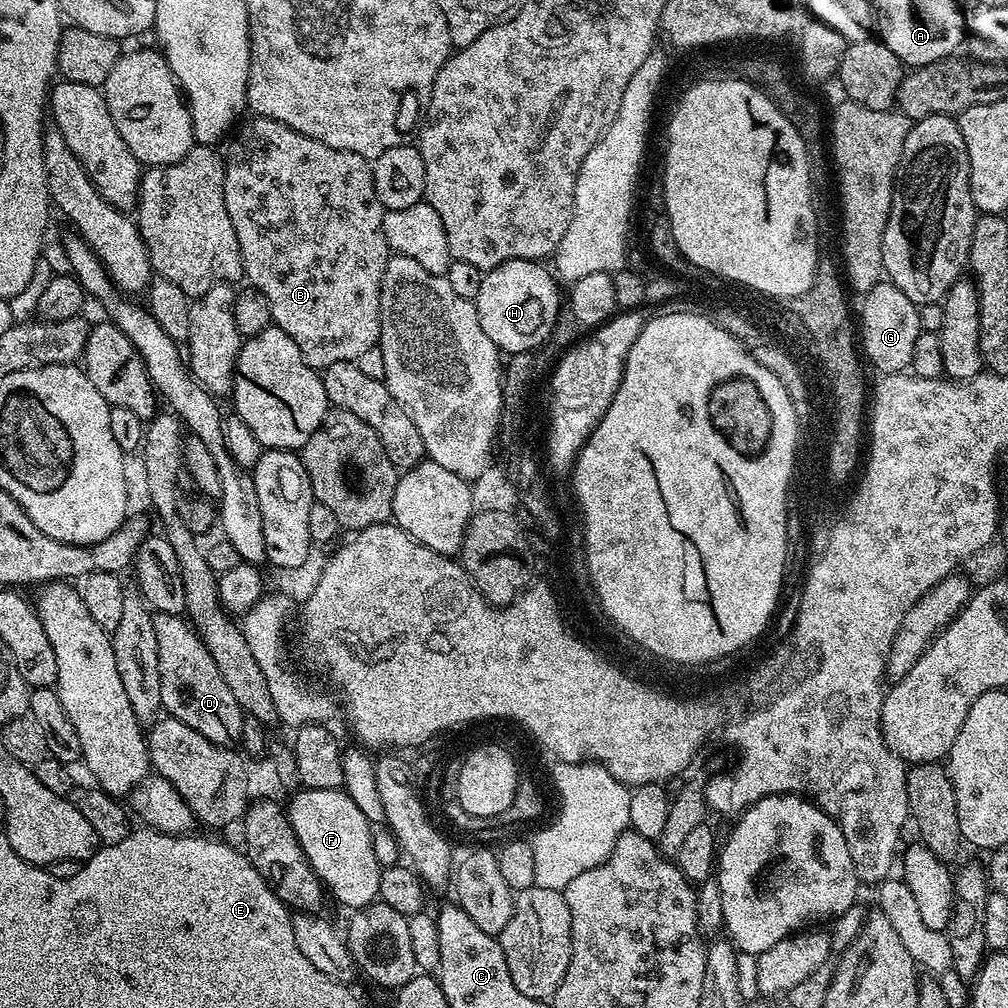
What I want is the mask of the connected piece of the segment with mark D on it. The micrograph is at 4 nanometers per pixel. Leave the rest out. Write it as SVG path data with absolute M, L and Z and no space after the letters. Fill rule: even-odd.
M157 613L152 625L158 643L163 711L198 730L208 741L224 747L235 745L242 737L245 715L195 629L183 617L164 613Z

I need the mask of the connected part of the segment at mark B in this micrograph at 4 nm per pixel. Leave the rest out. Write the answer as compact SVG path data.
M256 116L252 118L249 124L241 123L238 131L235 133L236 141L228 148L228 156L223 157L224 162L224 201L226 202L226 210L230 214L230 222L234 222L234 234L238 234L238 246L242 250L242 262L244 263L244 276L247 283L251 287L256 288L262 294L266 294L266 302L270 302L270 314L272 315L272 323L275 327L281 328L286 334L290 334L290 338L294 338L294 346L298 346L298 350L302 350L302 358L306 358L306 362L311 368L323 370L334 366L334 362L355 362L358 358L362 358L362 354L366 354L366 350L377 347L380 342L380 291L382 290L382 274L386 274L386 266L390 249L386 238L384 237L384 213L386 211L384 204L378 198L378 194L374 190L374 178L372 177L372 164L366 158L362 158L353 152L346 150L334 150L334 146L326 146L322 142L318 142L314 138L306 138L306 134L298 134L298 130L290 130L290 126L286 126L282 122L274 122L274 118L266 118L265 116Z

